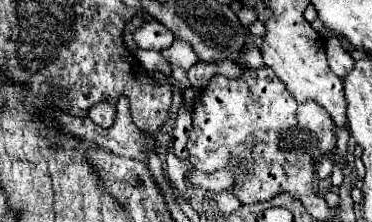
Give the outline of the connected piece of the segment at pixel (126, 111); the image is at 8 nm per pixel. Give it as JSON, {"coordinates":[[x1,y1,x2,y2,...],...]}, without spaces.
{"coordinates":[[124,94,118,98,116,106,118,106,118,114,116,114,116,122,112,128,100,128,92,120,74,118,66,112,58,112,58,122,74,136,92,140,92,142,112,150,118,156,146,160,146,148,154,150,152,140,148,136,140,134,140,130,130,120,130,106,128,106,128,98]]}

